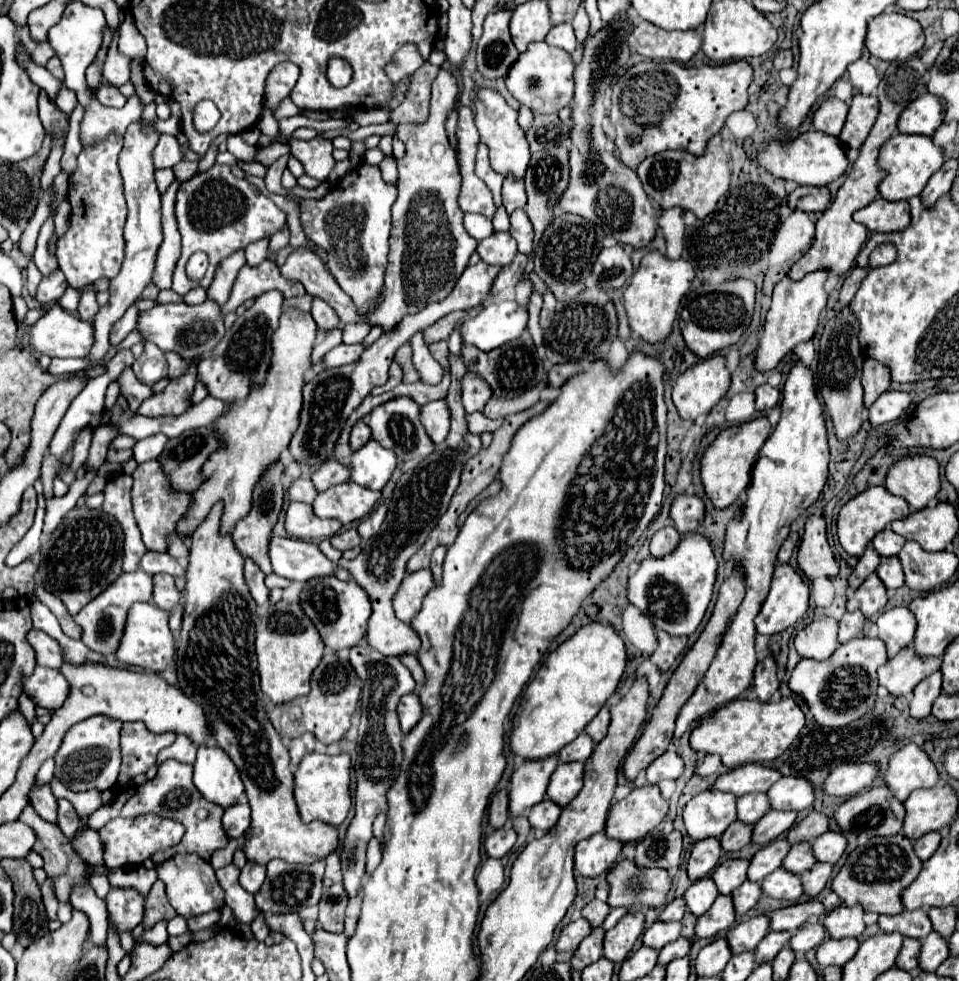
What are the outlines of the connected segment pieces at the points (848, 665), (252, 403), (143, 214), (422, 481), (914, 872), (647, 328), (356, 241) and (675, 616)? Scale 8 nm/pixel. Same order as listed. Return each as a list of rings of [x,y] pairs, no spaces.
[[[857,637],[849,643],[843,643],[837,647],[837,651],[825,659],[801,659],[797,667],[791,673],[789,689],[801,695],[809,711],[813,713],[815,721],[821,727],[845,727],[853,723],[855,719],[863,717],[877,699],[877,667],[887,661],[885,643],[881,639],[869,639],[869,637]]]
[[[289,309],[281,315],[279,327],[273,333],[273,359],[271,369],[265,377],[265,385],[253,389],[247,401],[239,401],[225,411],[217,419],[217,433],[225,441],[225,447],[211,455],[211,459],[203,467],[205,483],[193,493],[193,505],[187,517],[179,523],[179,535],[187,539],[195,527],[207,517],[211,507],[217,501],[225,501],[225,513],[221,519],[223,533],[229,533],[235,523],[247,515],[251,509],[251,493],[255,481],[263,475],[271,463],[275,463],[281,451],[289,445],[291,433],[299,423],[299,409],[303,405],[301,389],[303,389],[303,373],[311,367],[311,349],[317,337],[317,325],[309,313],[299,309]]]
[[[141,121],[129,125],[127,133],[125,133],[125,143],[119,154],[118,165],[121,169],[121,177],[125,181],[125,199],[127,199],[127,207],[129,207],[129,215],[127,215],[127,223],[125,223],[125,261],[121,265],[121,271],[115,279],[111,279],[109,285],[109,303],[105,307],[99,309],[99,313],[95,315],[95,345],[91,349],[91,359],[99,361],[107,349],[109,349],[109,331],[113,327],[113,323],[127,311],[129,305],[133,305],[141,291],[153,283],[153,271],[155,271],[155,257],[157,257],[157,249],[163,241],[161,235],[161,195],[157,191],[155,179],[153,179],[153,163],[151,163],[151,151],[157,145],[157,133],[149,133],[145,135],[141,129]]]
[[[449,451],[449,453],[431,453],[423,459],[421,467],[413,467],[401,475],[397,481],[387,517],[381,525],[379,537],[371,537],[363,545],[363,551],[357,559],[347,561],[339,559],[339,565],[347,569],[353,579],[365,589],[365,593],[371,599],[373,613],[369,617],[369,631],[367,641],[373,649],[385,655],[403,655],[403,653],[417,653],[419,651],[419,637],[411,629],[411,625],[399,621],[393,611],[393,595],[399,589],[403,577],[405,577],[405,565],[409,557],[423,545],[423,541],[429,537],[431,529],[437,525],[439,517],[447,511],[447,505],[459,485],[459,471],[465,463],[465,453],[461,451]]]
[[[901,833],[891,837],[871,837],[867,845],[859,845],[853,849],[835,875],[831,887],[841,897],[845,905],[861,905],[863,911],[873,911],[881,915],[897,915],[903,911],[903,903],[899,901],[899,893],[919,875],[921,869],[919,857],[913,853],[913,843]]]
[[[649,251],[643,259],[639,269],[633,273],[629,287],[625,289],[623,297],[627,303],[627,317],[629,317],[629,327],[635,335],[639,335],[647,343],[655,343],[659,339],[669,337],[671,325],[677,317],[679,301],[681,297],[689,291],[691,281],[693,281],[693,265],[685,259],[671,261],[659,251]]]
[[[363,163],[347,173],[339,185],[331,187],[325,197],[301,201],[301,225],[307,237],[315,245],[327,249],[331,275],[355,301],[361,315],[369,313],[375,307],[375,301],[379,301],[387,269],[391,205],[395,197],[397,189],[393,185],[385,185],[379,167]]]
[[[689,533],[681,545],[667,557],[645,559],[629,577],[629,601],[639,607],[645,617],[669,635],[691,635],[703,621],[711,603],[717,561],[713,549],[699,533]]]

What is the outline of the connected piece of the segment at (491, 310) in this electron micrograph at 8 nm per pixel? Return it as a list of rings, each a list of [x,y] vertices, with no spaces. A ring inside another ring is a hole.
[[[501,301],[499,305],[489,305],[483,307],[477,317],[465,321],[461,325],[461,339],[467,341],[469,345],[475,345],[477,349],[491,351],[503,343],[509,343],[513,339],[519,339],[523,331],[527,329],[527,309],[521,307],[517,301]]]

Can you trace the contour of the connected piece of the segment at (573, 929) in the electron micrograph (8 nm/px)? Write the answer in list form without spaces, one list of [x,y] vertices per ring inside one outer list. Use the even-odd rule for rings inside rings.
[[[583,917],[577,919],[577,921],[573,921],[573,923],[569,923],[569,925],[565,925],[563,931],[561,931],[561,935],[559,935],[559,939],[557,939],[557,943],[555,943],[557,961],[569,963],[571,957],[573,957],[573,953],[575,953],[575,949],[579,947],[579,943],[581,943],[591,931],[593,931],[593,929],[591,929],[589,921],[583,919]]]

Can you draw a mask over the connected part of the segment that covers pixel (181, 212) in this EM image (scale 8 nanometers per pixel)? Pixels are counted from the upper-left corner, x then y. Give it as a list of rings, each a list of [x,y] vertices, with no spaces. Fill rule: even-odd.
[[[219,163],[179,187],[175,217],[183,241],[183,261],[177,263],[177,275],[173,275],[173,291],[177,291],[179,295],[185,295],[189,289],[195,289],[197,283],[207,289],[213,281],[217,265],[225,257],[239,249],[245,249],[253,241],[271,237],[273,233],[285,227],[285,213],[269,197],[265,197],[249,181],[237,179],[229,171],[229,165]],[[195,251],[205,251],[209,255],[209,273],[201,281],[191,281],[185,275],[185,263]]]

